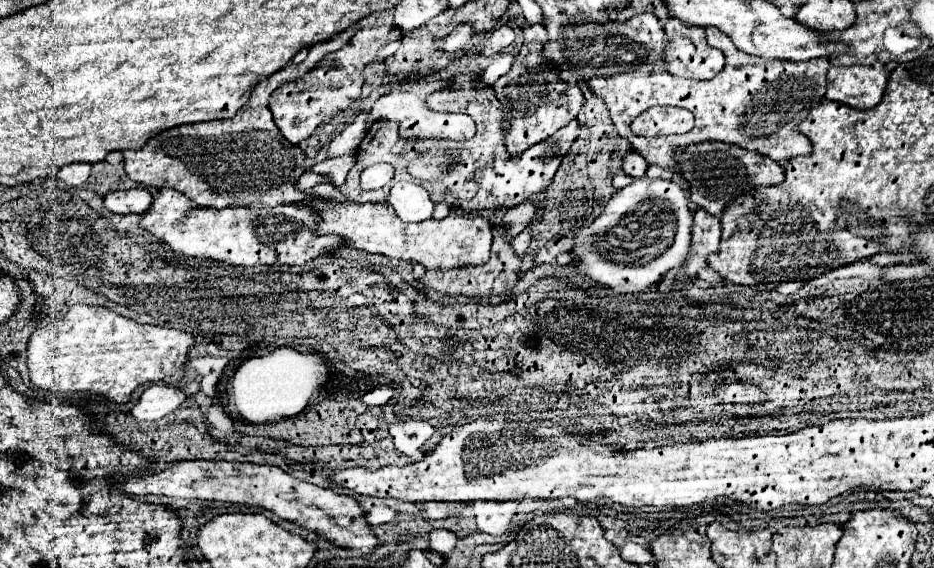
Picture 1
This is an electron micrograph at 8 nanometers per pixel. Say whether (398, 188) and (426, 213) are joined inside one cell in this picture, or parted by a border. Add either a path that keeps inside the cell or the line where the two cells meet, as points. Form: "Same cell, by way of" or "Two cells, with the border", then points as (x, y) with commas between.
Same cell, by way of (415, 205)

